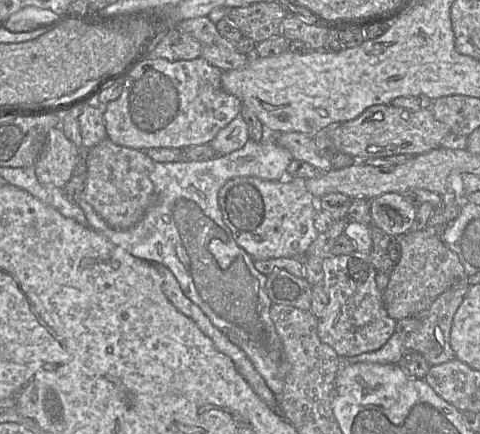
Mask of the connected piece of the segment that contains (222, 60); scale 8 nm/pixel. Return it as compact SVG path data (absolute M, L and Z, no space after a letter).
M208 16L186 19L174 28L194 37L201 46L201 57L222 71L245 66L251 56L240 53L235 44L222 37Z

